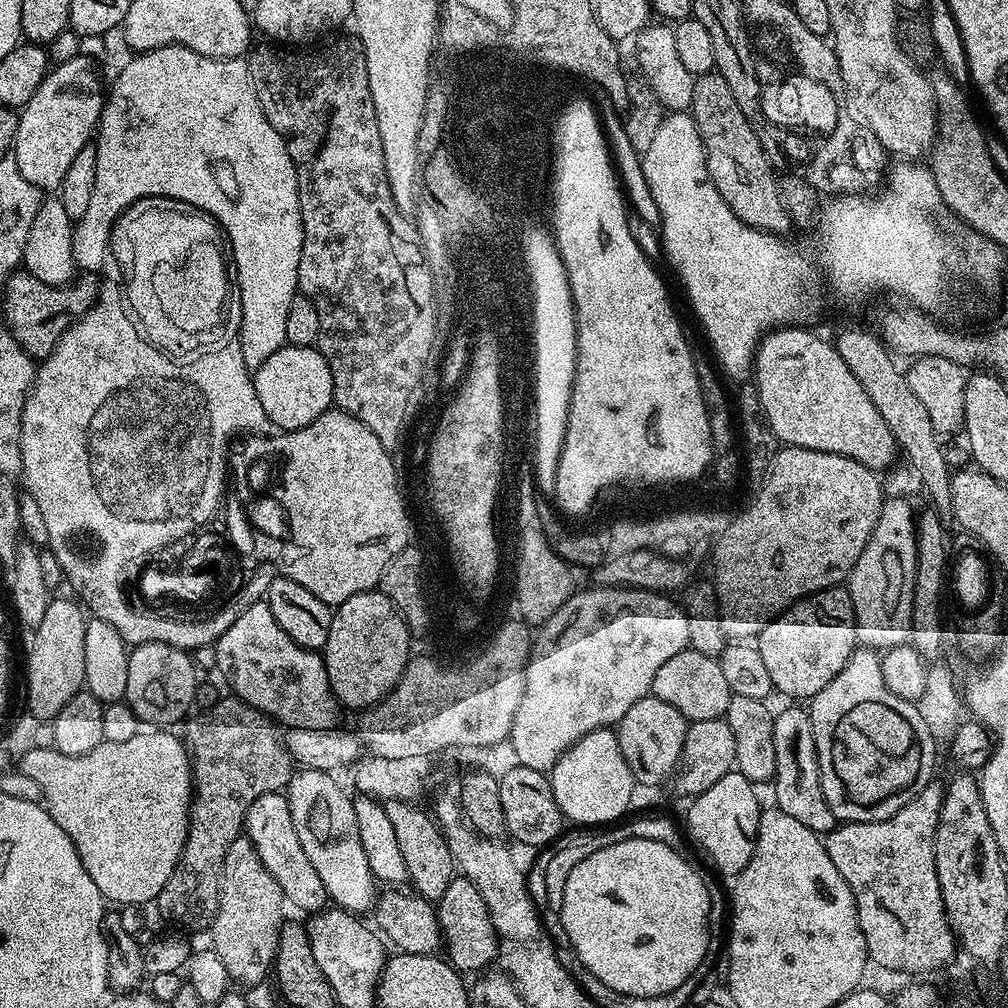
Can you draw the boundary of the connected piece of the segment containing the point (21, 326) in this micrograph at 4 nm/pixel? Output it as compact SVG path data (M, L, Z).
M17 270L7 279L4 289L3 323L12 331L12 337L33 358L49 356L54 346L64 336L64 332L71 324L75 324L85 312L91 310L88 300L88 283L93 279L84 274L75 282L63 287L48 285L39 281L25 270Z

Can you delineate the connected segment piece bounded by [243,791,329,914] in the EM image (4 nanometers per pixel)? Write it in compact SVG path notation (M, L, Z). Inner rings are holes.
M283 791L262 794L262 798L254 800L254 806L250 806L244 815L243 835L248 837L254 850L258 850L262 866L266 866L278 886L282 886L284 899L289 905L297 904L307 914L315 914L329 903L328 891L326 886L322 886L322 878L318 878L318 870L310 866L302 842L298 842L298 830L294 830L294 818Z

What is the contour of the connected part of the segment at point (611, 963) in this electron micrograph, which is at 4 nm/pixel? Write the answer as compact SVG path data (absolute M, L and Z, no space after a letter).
M626 838L622 842L614 842L614 846L602 846L590 858L582 858L574 870L570 870L570 878L566 878L566 890L562 894L560 921L568 935L568 944L578 954L582 966L594 974L594 978L602 978L610 990L618 990L618 994L627 996L661 996L670 994L670 990L678 990L690 974L701 969L700 963L708 956L708 911L712 908L712 896L708 893L708 884L696 873L696 868L687 860L684 852L676 852L662 842L654 842L650 838Z

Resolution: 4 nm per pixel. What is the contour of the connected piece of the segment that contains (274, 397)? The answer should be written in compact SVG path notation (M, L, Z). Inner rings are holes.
M288 344L274 350L274 354L270 354L270 358L262 362L262 366L254 369L252 381L258 394L258 402L262 402L262 410L266 410L270 422L277 429L304 428L314 422L314 418L329 411L334 404L330 366L320 349L315 346L303 348Z

